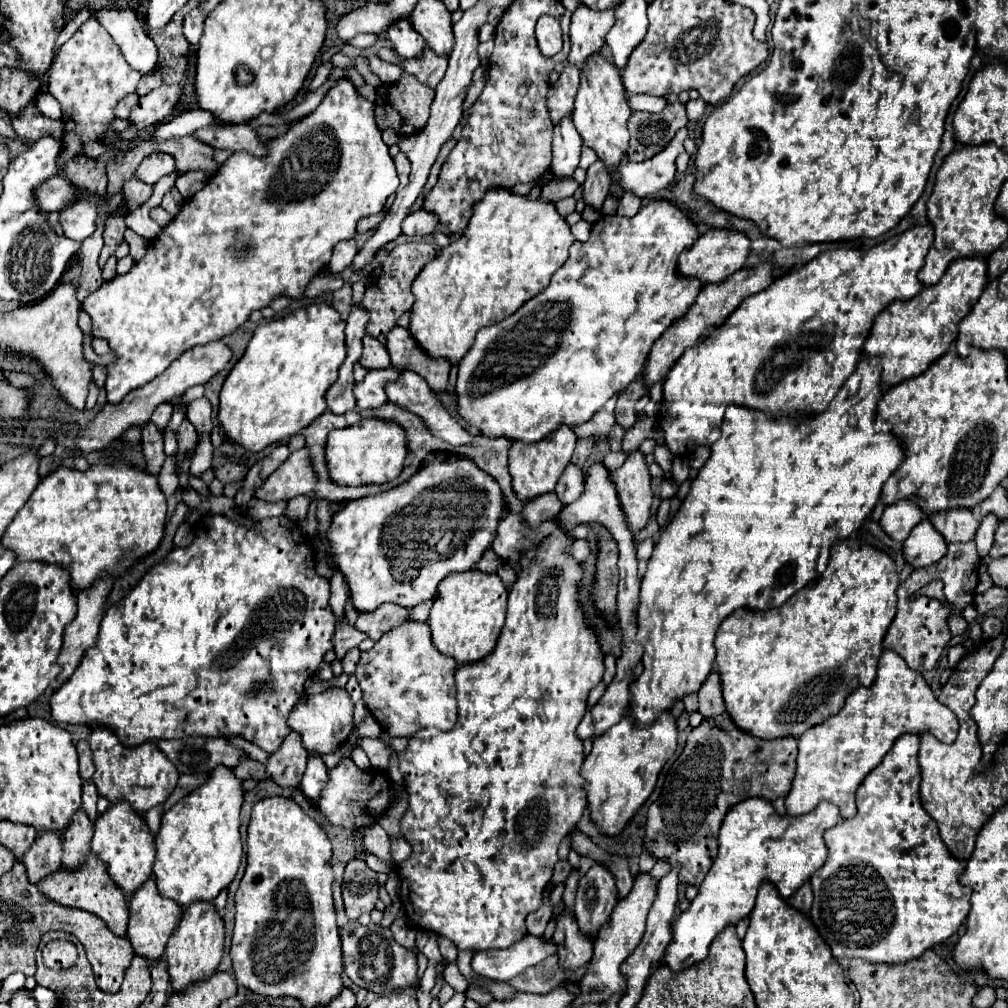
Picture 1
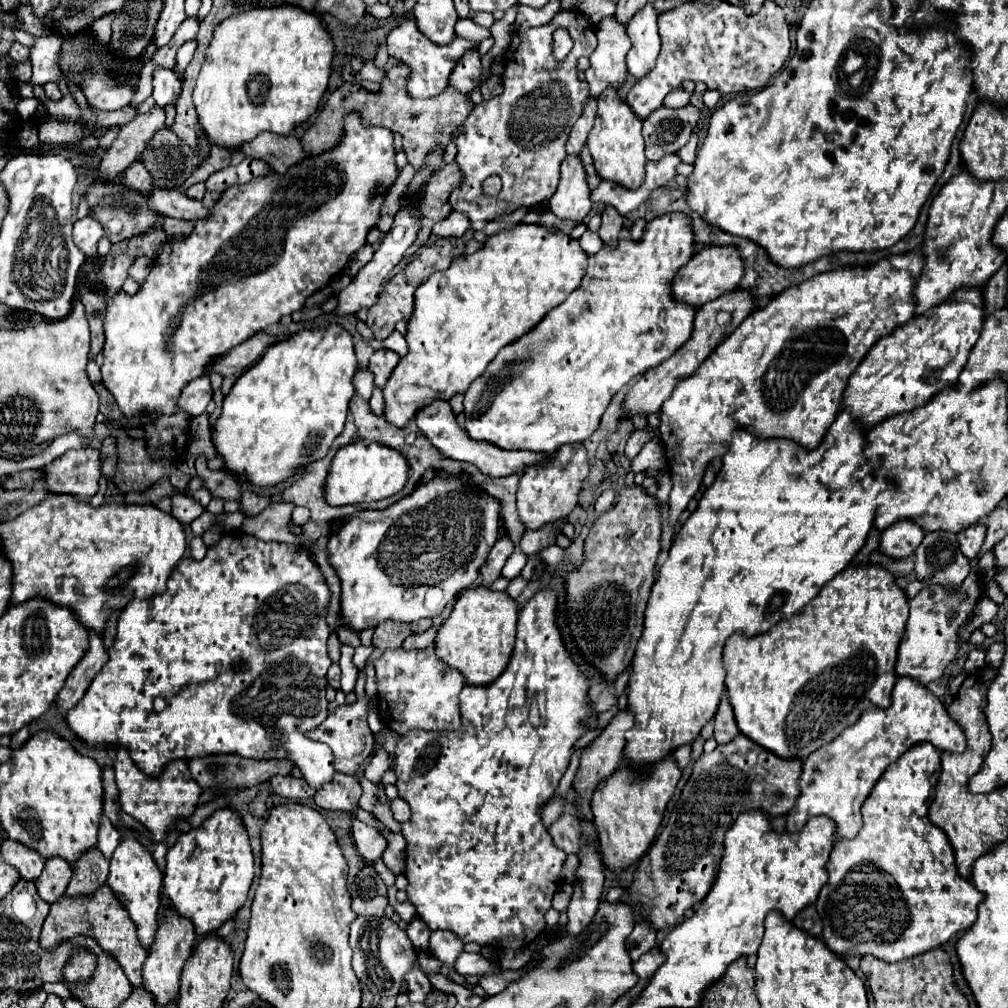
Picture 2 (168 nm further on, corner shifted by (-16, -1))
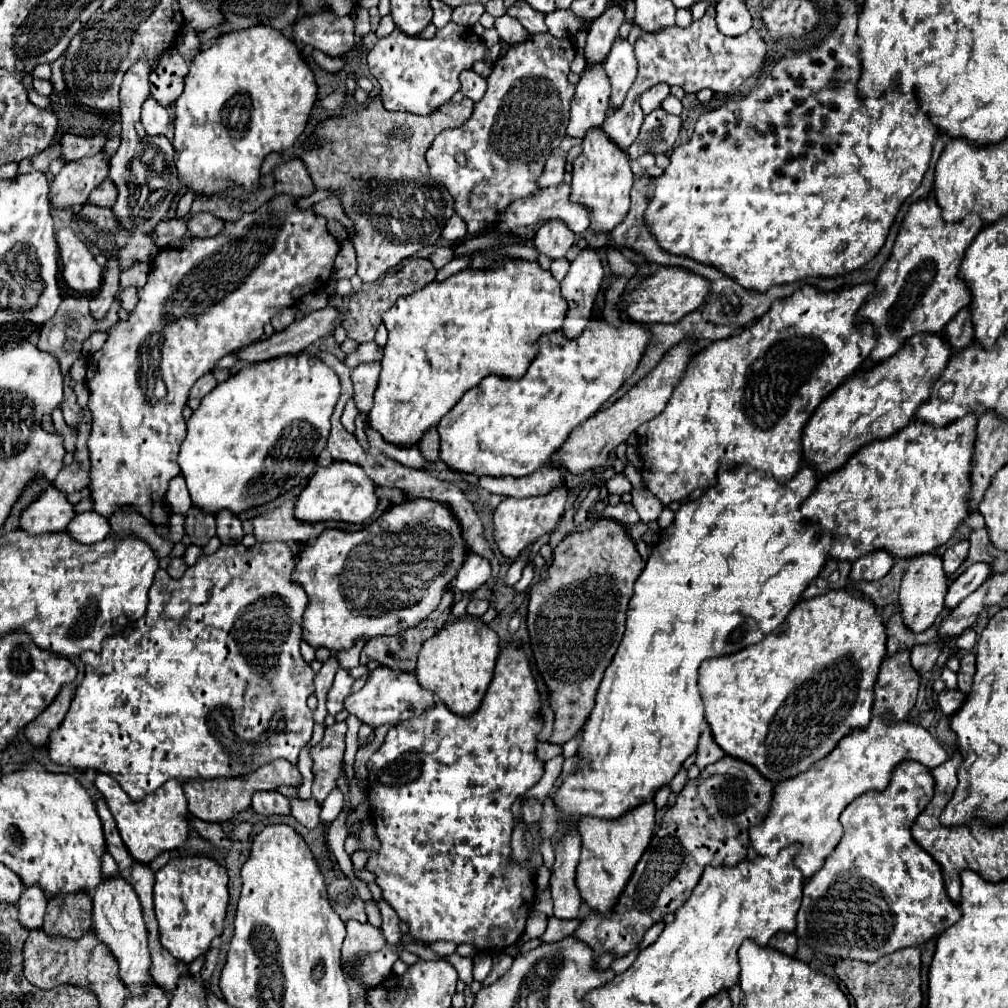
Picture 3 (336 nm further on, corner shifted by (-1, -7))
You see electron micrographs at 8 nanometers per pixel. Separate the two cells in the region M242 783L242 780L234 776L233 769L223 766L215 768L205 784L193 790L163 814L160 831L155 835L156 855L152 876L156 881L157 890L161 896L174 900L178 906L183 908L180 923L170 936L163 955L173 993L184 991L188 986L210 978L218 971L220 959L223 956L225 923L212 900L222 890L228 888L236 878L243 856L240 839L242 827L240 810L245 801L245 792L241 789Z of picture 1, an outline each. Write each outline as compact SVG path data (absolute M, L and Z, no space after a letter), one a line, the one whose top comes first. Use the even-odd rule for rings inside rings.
M223 766L215 768L205 784L179 800L161 818L160 831L154 839L156 855L152 876L161 896L174 900L183 909L195 902L211 902L236 878L243 856L240 810L245 801L245 792L241 789L242 783L242 780L234 776L233 769Z
M212 901L195 902L183 909L180 923L170 936L163 955L173 993L184 991L192 984L207 980L218 971L224 951L224 924Z

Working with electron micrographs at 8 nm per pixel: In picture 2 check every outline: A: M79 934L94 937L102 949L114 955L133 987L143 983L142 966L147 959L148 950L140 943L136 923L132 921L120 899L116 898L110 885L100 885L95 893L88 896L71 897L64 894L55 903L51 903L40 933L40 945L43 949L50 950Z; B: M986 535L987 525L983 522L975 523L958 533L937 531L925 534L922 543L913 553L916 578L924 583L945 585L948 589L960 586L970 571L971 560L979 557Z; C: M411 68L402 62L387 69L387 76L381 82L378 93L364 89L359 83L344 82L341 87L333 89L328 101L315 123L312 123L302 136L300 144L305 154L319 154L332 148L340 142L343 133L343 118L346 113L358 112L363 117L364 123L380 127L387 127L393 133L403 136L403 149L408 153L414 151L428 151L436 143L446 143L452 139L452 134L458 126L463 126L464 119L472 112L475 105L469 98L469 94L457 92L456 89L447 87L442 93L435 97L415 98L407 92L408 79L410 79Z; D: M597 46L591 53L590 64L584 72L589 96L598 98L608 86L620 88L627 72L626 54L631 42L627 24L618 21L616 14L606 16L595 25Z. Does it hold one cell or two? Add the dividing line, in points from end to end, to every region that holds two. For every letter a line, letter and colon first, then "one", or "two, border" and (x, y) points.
A: one
B: two, border (955, 533), (959, 549), (970, 560)
C: one
D: one

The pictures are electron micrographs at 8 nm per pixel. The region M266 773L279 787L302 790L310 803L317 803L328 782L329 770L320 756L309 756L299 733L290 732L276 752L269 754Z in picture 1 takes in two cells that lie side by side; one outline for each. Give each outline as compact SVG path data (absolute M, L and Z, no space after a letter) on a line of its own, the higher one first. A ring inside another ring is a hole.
M290 732L276 752L269 754L265 763L266 773L279 787L300 788L302 775L307 766L308 751L304 749L299 733Z
M307 756L307 766L302 775L299 792L302 790L310 803L317 803L320 793L328 782L329 770L320 756Z

